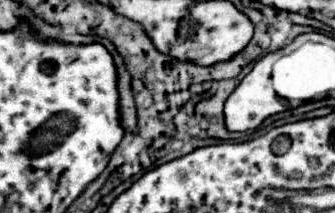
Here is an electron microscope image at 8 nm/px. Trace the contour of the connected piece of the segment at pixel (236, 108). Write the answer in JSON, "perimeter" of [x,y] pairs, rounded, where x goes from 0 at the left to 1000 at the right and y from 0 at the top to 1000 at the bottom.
{"perimeter":[[[839,235],[827,244],[803,244],[785,272],[773,272],[755,310],[755,329],[713,385],[713,404],[690,432],[690,451],[672,469],[672,507],[666,507],[666,554],[672,554],[672,601],[684,620],[731,620],[731,610],[761,610],[797,545],[845,526],[851,516],[851,469],[839,469],[827,451],[827,432],[815,432],[809,376],[803,376],[803,338],[815,319],[815,300],[845,263]]]}

